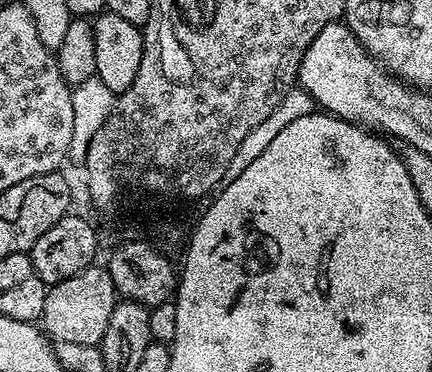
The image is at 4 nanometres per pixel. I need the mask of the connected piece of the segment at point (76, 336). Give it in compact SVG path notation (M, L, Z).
M93 266L51 285L46 294L42 328L53 341L99 345L110 323L110 314L118 302L118 293L107 267Z

